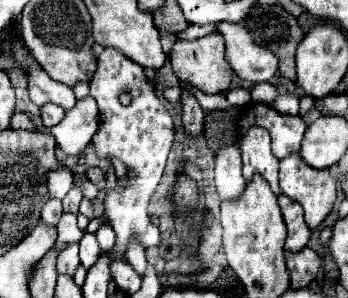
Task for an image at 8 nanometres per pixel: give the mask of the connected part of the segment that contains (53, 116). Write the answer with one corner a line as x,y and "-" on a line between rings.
44,104
40,108
40,112
42,112
40,116
42,116
42,122
44,122
46,128
52,128
52,126
60,124
62,118
64,118
64,114
66,114
66,110
60,108
60,106
56,106
56,104

